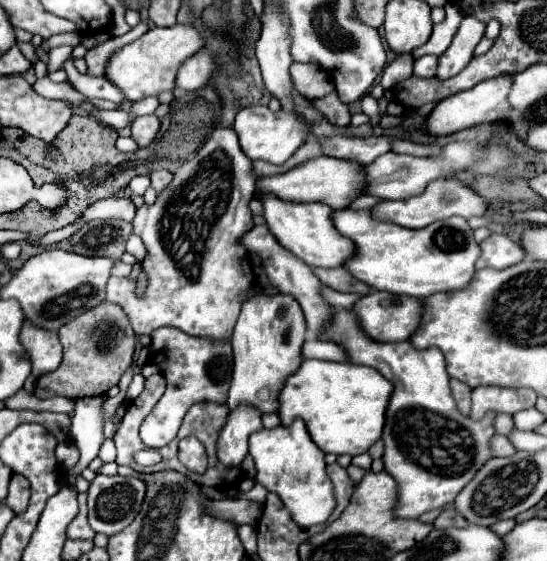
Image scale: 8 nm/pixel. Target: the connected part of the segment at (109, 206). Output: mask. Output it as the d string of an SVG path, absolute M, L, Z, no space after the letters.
M105 198L105 200L99 200L95 202L93 206L89 206L81 218L85 222L91 222L99 216L105 216L105 218L119 218L119 220L127 220L131 222L133 216L135 216L136 207L133 204L133 200L125 198L125 200L113 200L113 198Z

